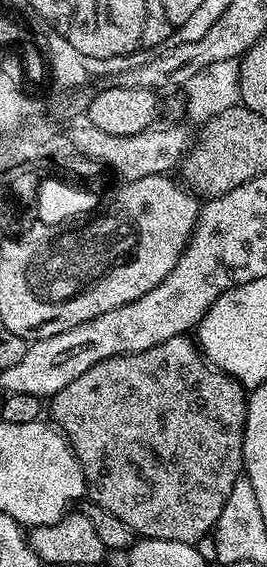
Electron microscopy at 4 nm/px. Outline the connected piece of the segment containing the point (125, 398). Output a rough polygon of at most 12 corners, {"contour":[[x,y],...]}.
{"contour":[[194,338],[49,403],[92,504],[198,544],[244,474],[248,392]]}

